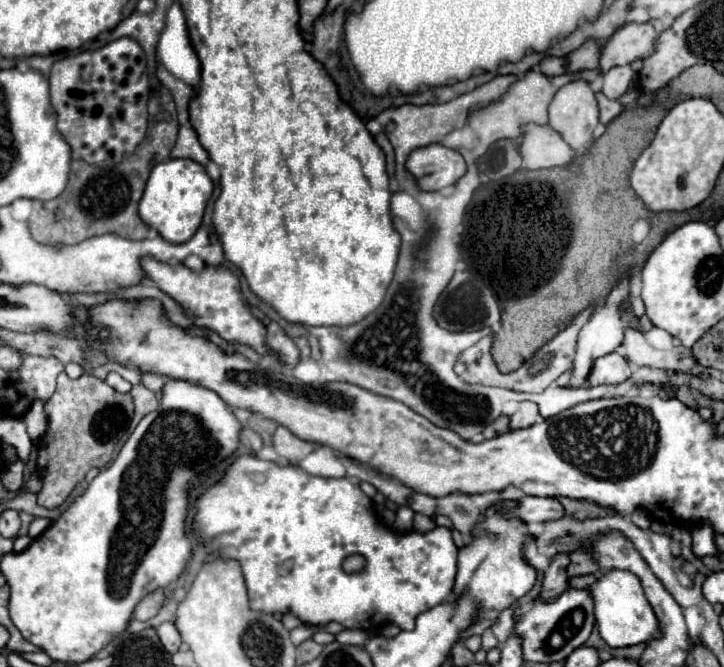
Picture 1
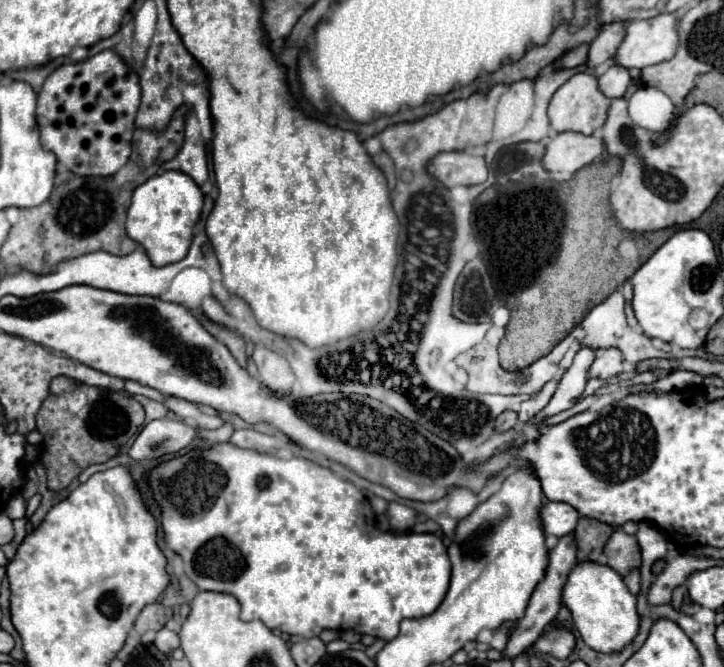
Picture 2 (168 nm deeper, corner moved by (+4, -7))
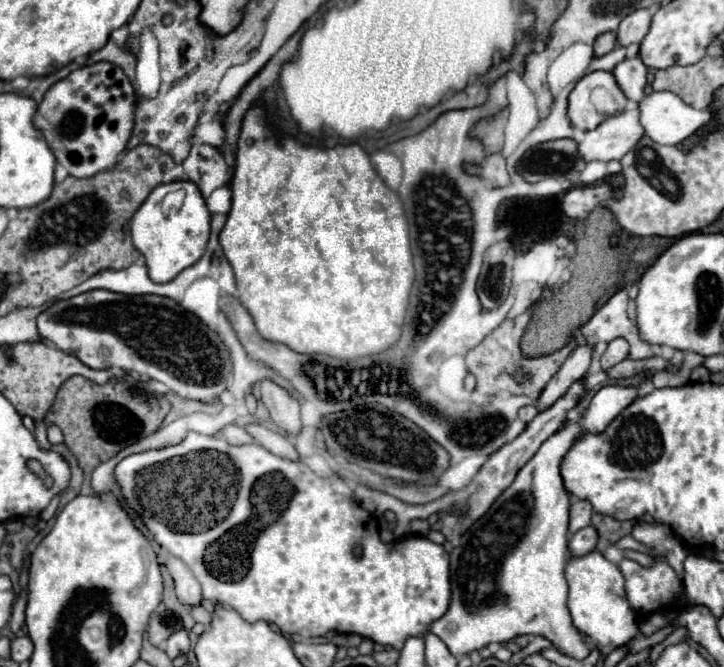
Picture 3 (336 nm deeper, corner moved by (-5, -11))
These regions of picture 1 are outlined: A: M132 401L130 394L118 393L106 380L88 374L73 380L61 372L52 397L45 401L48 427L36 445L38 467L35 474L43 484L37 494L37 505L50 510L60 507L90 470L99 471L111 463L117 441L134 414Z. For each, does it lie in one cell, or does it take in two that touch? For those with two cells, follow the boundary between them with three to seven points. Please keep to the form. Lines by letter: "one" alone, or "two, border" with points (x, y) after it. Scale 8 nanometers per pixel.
A: one

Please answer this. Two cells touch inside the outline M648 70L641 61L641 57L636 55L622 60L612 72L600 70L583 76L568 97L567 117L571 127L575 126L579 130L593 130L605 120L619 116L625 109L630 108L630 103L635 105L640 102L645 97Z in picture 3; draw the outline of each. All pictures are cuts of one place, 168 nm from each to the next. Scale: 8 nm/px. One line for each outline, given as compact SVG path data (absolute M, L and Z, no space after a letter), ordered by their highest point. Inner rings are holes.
M638 55L624 59L612 71L621 92L628 101L635 105L645 97L644 89L647 83L648 67L643 64Z
M593 71L583 76L569 94L567 117L571 127L593 130L630 108L630 102L612 72Z

